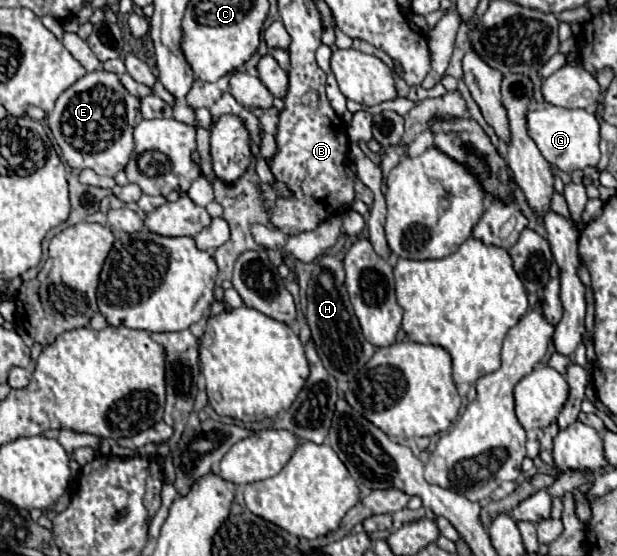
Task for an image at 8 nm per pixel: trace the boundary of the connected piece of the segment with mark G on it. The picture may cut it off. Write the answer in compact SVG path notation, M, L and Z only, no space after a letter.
M547 104L543 110L533 110L527 114L527 126L539 152L551 166L567 174L571 174L573 170L585 170L587 166L597 166L601 134L599 134L599 120L595 118L593 112L581 108L577 110L557 108Z

